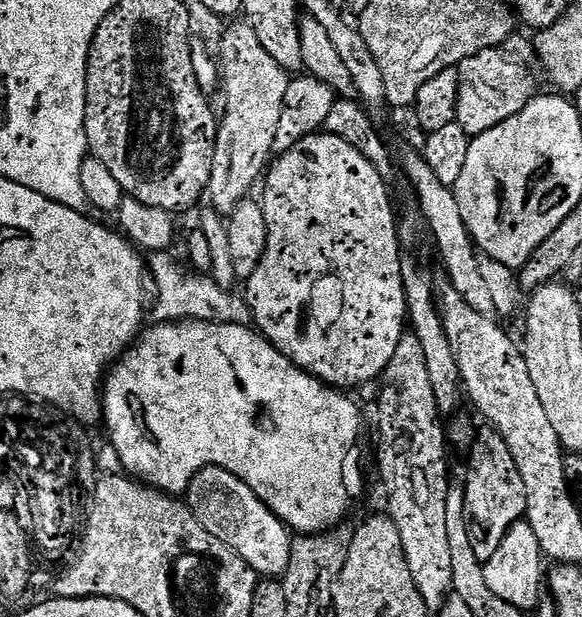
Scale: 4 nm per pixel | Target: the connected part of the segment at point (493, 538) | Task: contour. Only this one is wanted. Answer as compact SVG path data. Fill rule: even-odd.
M489 427L477 430L473 449L469 450L470 474L466 477L466 520L470 526L470 537L473 539L472 551L476 551L476 559L485 563L496 555L496 547L500 547L500 539L508 535L508 531L516 522L526 515L526 492L524 479L520 471L516 471L516 459L512 459L512 451L508 451L508 443L497 431Z

